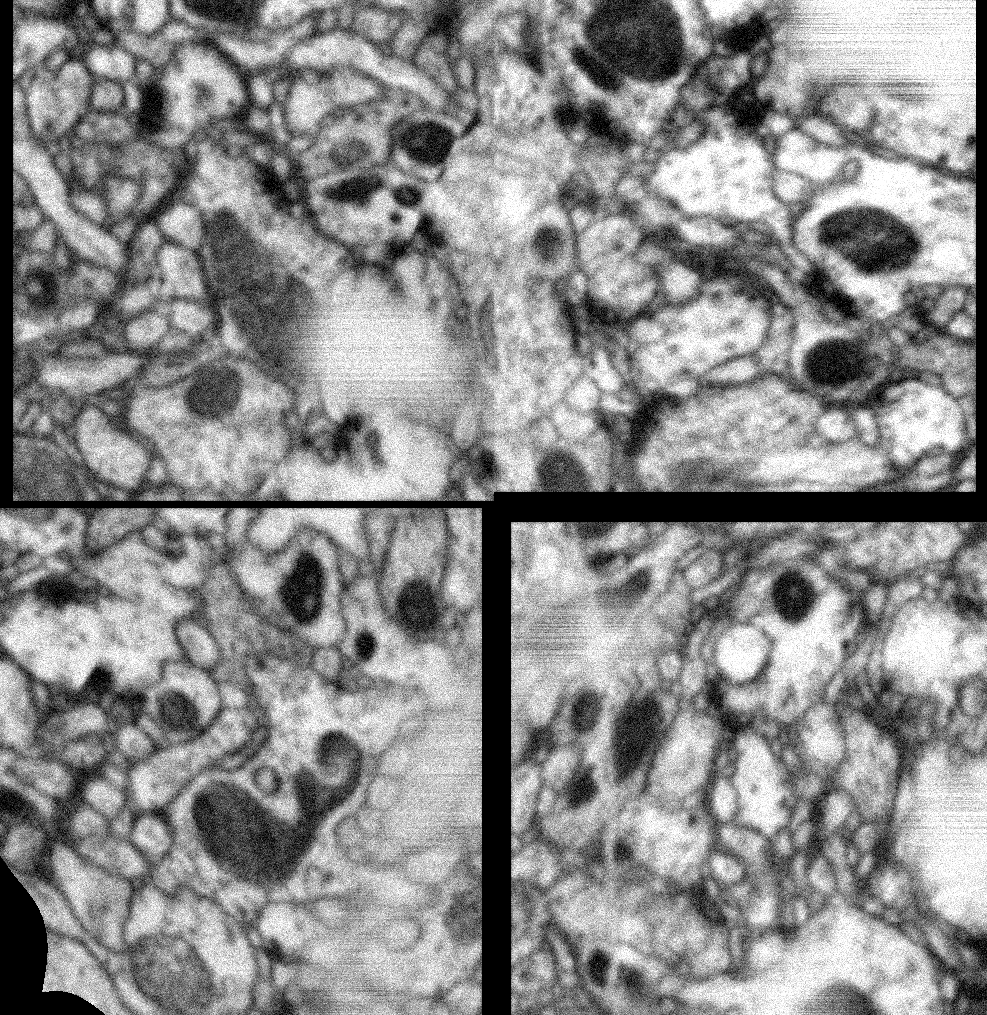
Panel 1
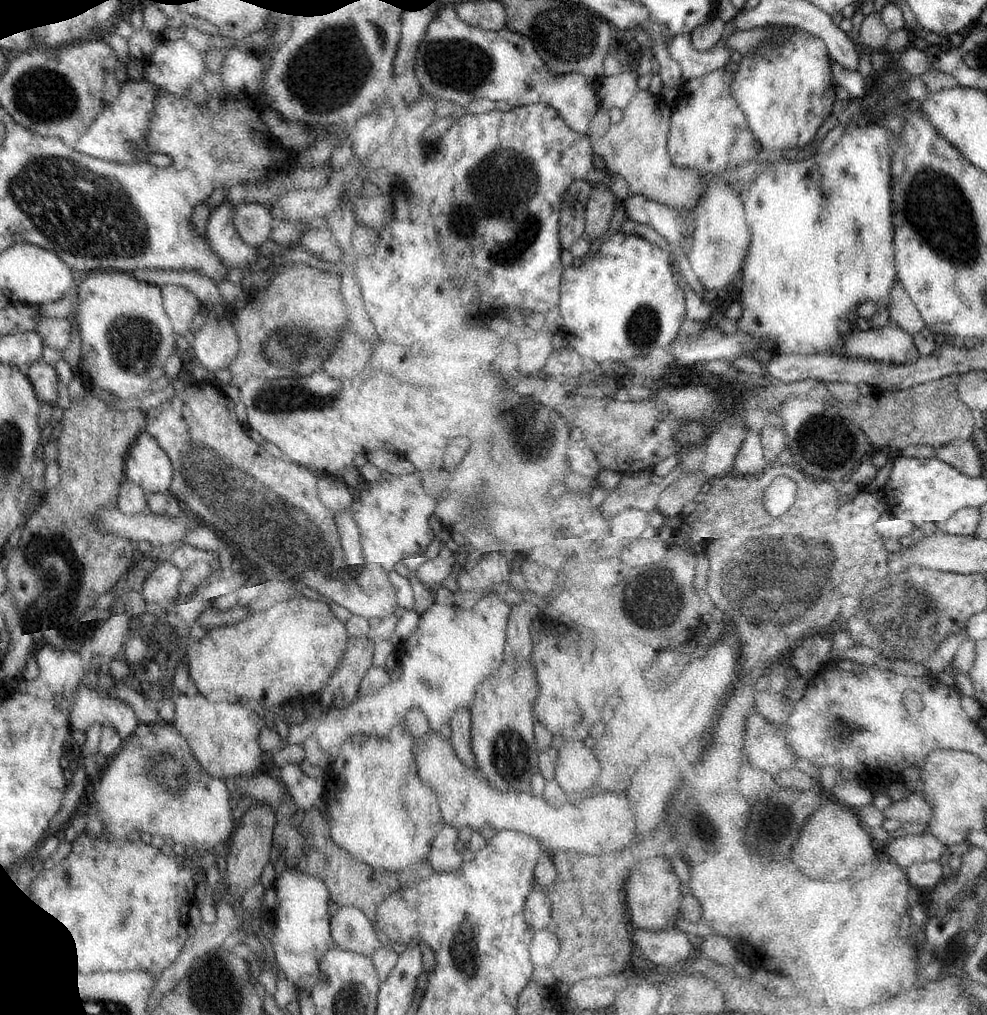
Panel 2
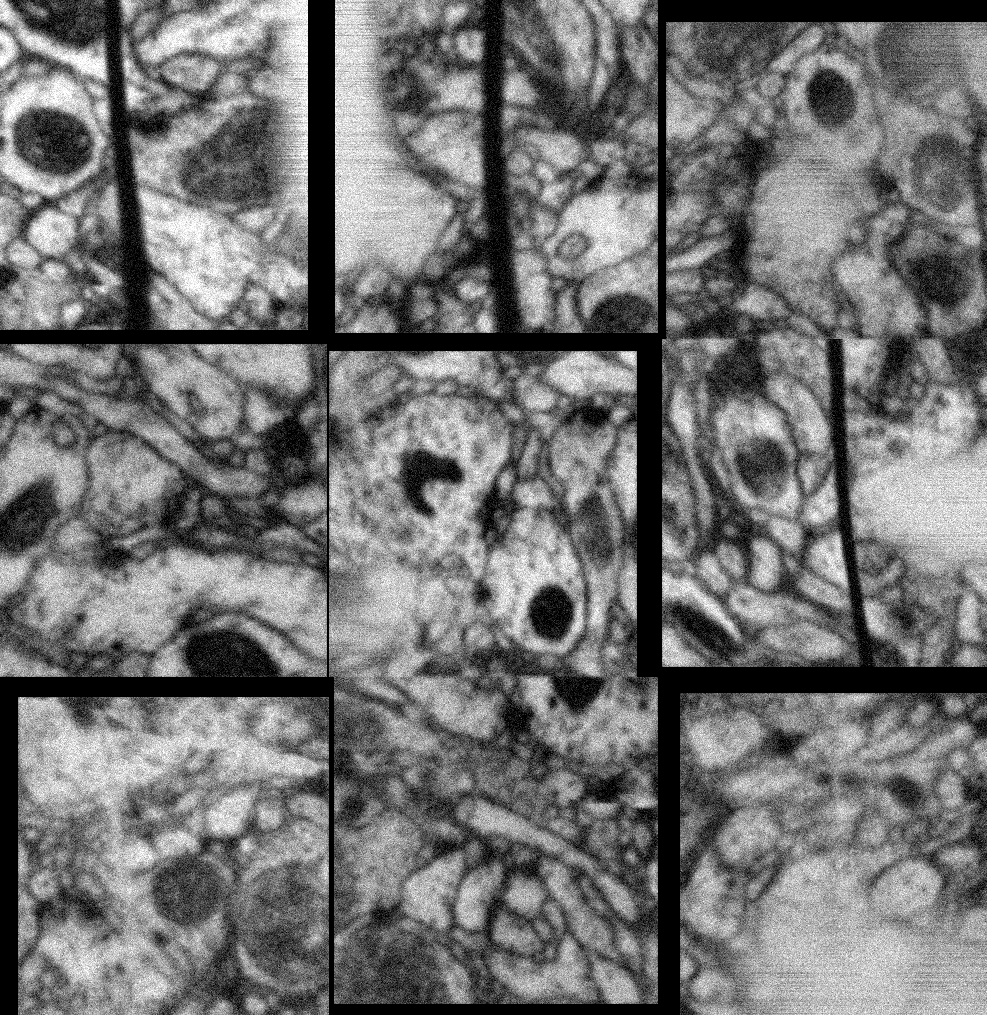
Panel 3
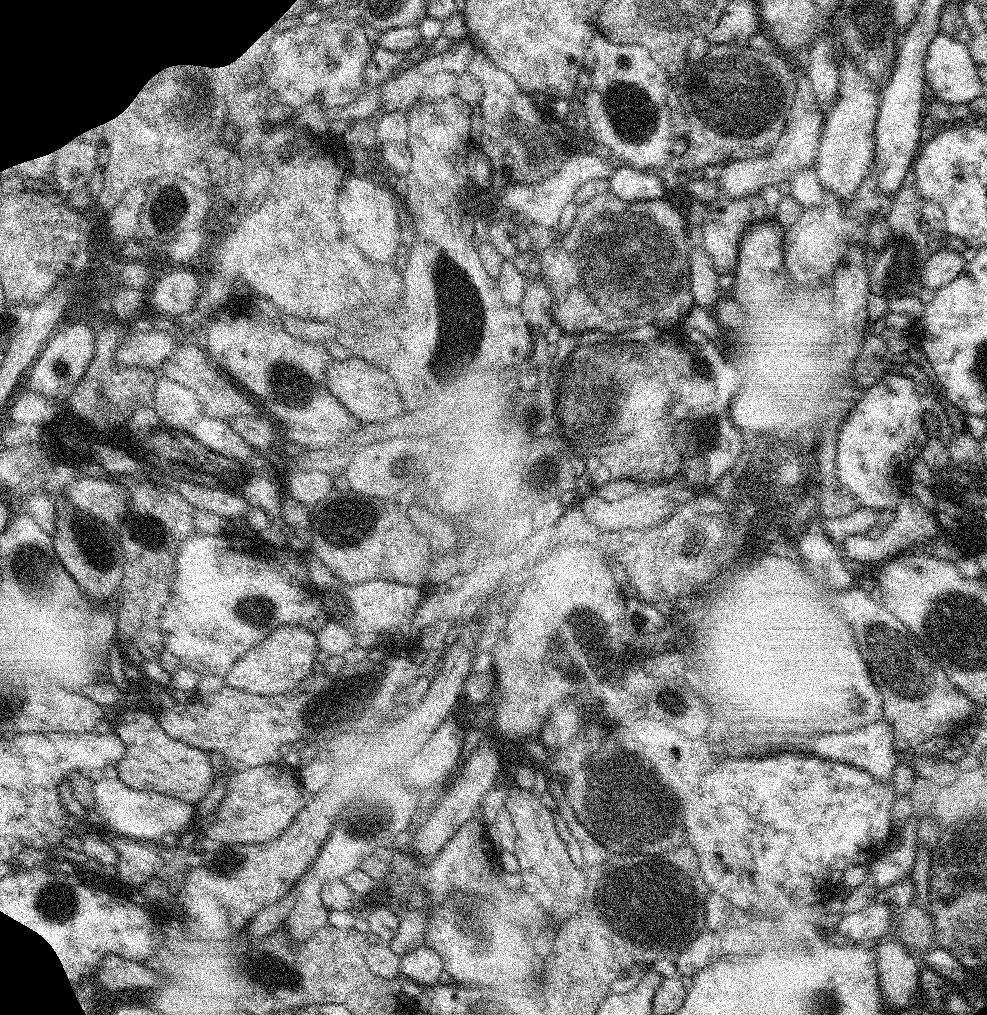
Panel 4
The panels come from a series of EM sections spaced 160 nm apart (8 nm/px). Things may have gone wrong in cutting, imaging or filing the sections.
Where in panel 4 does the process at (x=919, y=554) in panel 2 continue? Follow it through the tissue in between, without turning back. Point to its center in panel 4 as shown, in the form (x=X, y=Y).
(x=798, y=149)

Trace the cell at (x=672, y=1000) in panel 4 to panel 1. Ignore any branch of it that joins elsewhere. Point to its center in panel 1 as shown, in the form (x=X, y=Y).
(x=376, y=25)

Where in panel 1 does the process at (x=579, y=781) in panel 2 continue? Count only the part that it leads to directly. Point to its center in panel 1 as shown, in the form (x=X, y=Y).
(x=476, y=628)

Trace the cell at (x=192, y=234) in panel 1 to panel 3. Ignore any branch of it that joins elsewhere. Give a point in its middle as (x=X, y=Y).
(x=52, y=228)

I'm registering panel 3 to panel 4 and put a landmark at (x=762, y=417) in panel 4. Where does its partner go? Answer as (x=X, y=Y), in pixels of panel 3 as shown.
(x=410, y=781)

